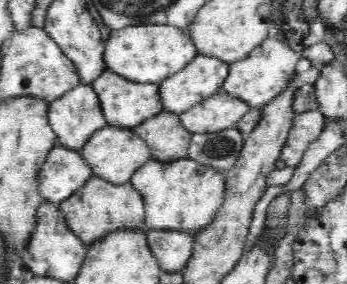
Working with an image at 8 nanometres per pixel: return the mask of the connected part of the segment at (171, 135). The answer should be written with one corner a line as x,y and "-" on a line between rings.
162,110
161,114
146,120
144,123
135,126
132,129
134,134
137,134
148,145
152,159
158,159
160,161
175,161
176,159
186,157
192,133
182,125
178,114

